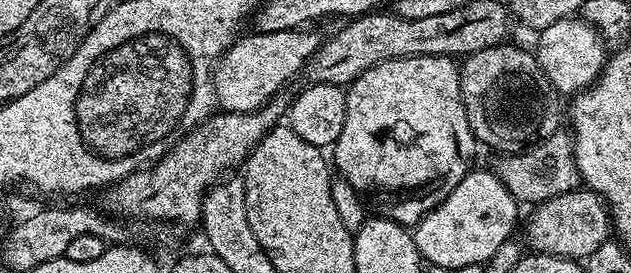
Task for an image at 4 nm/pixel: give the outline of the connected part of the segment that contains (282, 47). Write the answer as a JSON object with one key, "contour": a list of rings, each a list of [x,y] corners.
{"contour":[[[286,29],[285,31],[273,31],[272,33],[260,33],[258,31],[252,31],[251,34],[240,36],[232,43],[231,47],[223,52],[223,56],[219,59],[219,64],[215,67],[215,99],[220,110],[228,113],[252,113],[266,105],[272,97],[280,96],[284,92],[283,88],[294,79],[295,76],[302,74],[307,68],[307,63],[310,61],[311,56],[319,50],[321,44],[321,37],[318,37],[315,33],[307,33],[311,31],[304,31],[303,29]]]}

